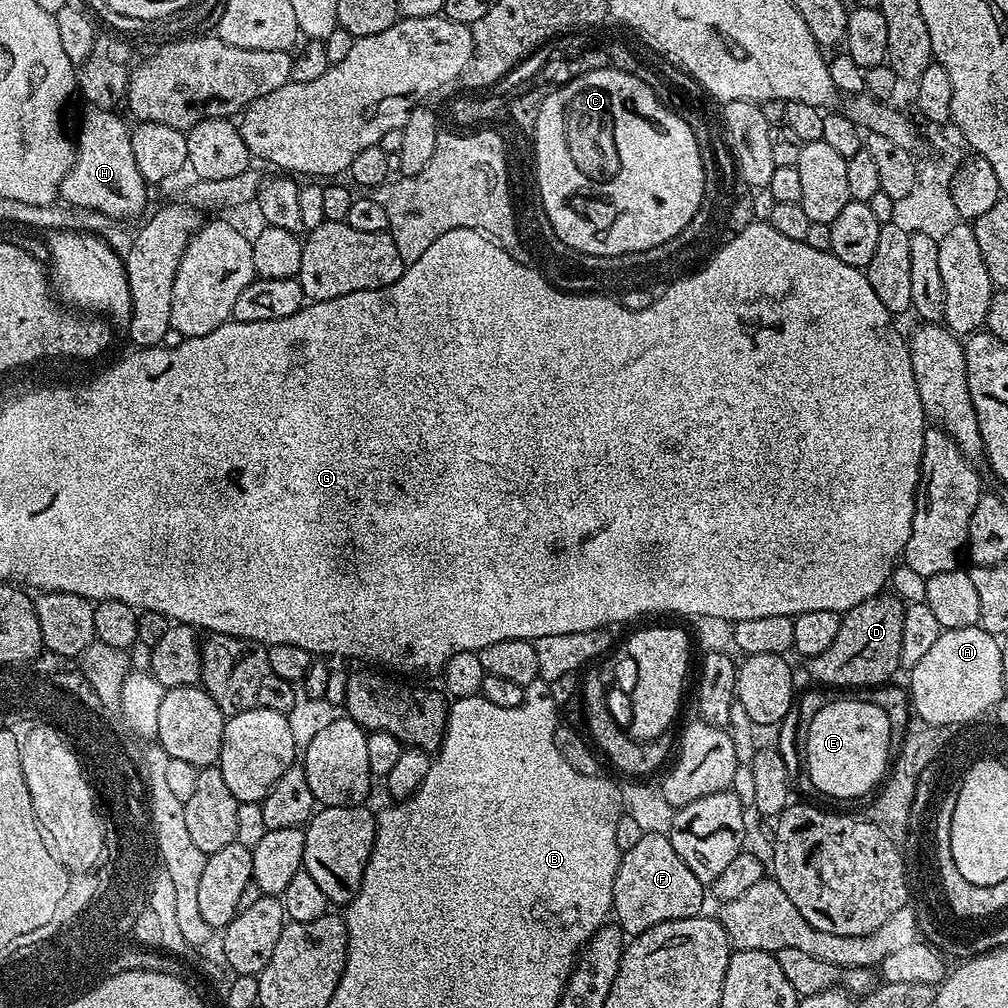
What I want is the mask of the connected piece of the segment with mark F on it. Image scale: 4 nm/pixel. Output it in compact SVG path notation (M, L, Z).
M645 831L642 838L630 850L620 854L618 874L614 874L614 898L612 899L612 916L625 937L631 938L650 930L650 926L658 926L662 922L674 922L678 918L694 918L705 911L706 886L694 878L694 870L678 858L678 850L668 841L663 831Z

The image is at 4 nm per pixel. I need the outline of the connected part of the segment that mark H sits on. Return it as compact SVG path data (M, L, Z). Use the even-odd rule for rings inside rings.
M91 106L85 109L80 120L80 133L74 136L72 165L60 183L59 199L73 208L101 212L113 221L136 216L143 210L150 188L142 174L138 174L138 165L134 163L129 125L124 125L113 109Z

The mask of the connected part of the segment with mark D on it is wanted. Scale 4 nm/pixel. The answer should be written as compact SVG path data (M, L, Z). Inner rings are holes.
M888 595L866 598L866 602L858 602L858 606L841 615L833 644L807 661L808 672L817 685L859 690L889 683L895 677L892 675L900 668L902 618L906 604L899 595Z

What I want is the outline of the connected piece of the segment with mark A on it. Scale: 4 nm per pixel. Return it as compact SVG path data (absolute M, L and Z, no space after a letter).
M979 626L941 631L938 642L930 646L930 650L922 657L922 662L918 662L918 666L910 669L910 676L912 681L907 681L906 687L915 715L931 724L971 725L988 714L1006 696L1002 690L1002 650L999 639Z

